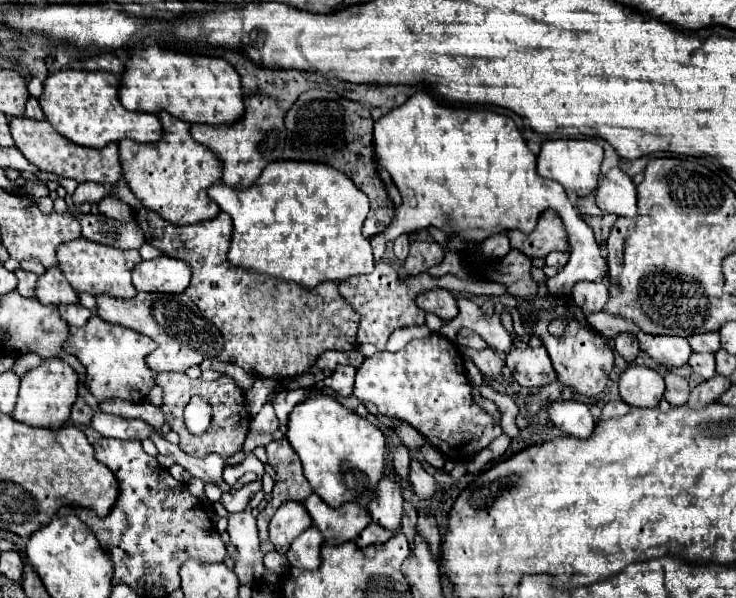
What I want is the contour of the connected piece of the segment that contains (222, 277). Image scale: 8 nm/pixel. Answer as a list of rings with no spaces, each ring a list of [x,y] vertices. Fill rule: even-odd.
[[[117,183],[117,193],[119,199],[133,209],[135,219],[151,245],[167,251],[169,257],[191,265],[193,275],[185,295],[189,295],[205,319],[213,321],[221,331],[223,351],[217,355],[219,361],[233,363],[255,377],[285,381],[311,369],[317,357],[329,349],[355,349],[359,315],[355,315],[353,307],[349,307],[349,303],[339,295],[337,283],[325,281],[307,291],[295,283],[233,267],[227,259],[227,251],[231,247],[231,219],[227,213],[221,211],[215,219],[195,225],[173,225],[165,223],[153,211],[147,211],[131,195],[125,183]],[[251,287],[257,287],[263,293],[261,303],[249,301],[247,293]]]

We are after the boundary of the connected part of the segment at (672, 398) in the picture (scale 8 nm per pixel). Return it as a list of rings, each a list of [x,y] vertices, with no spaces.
[[[667,373],[665,375],[665,399],[671,403],[671,405],[683,405],[687,403],[689,399],[689,381],[685,377],[677,377],[677,375],[671,375]]]

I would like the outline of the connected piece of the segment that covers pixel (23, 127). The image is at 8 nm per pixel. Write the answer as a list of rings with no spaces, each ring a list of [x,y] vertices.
[[[13,117],[11,123],[11,135],[15,139],[15,147],[25,155],[29,163],[39,167],[39,171],[49,171],[59,177],[69,177],[75,179],[77,183],[93,181],[101,185],[113,185],[121,179],[121,163],[119,163],[119,151],[117,143],[109,143],[103,149],[91,149],[91,147],[81,147],[59,135],[47,119],[43,121],[33,121],[29,117]]]

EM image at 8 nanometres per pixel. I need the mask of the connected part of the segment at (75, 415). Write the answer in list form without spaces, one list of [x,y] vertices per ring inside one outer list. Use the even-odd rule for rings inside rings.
[[[77,397],[77,401],[71,407],[71,421],[75,425],[89,425],[89,417],[91,417],[91,407],[81,397]]]

